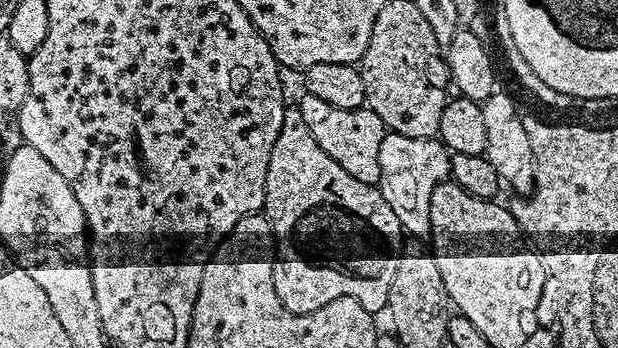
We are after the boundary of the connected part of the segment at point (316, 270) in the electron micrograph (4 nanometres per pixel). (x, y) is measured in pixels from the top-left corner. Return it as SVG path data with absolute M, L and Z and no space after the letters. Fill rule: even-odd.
M296 107L287 108L284 123L280 127L280 139L268 171L264 212L278 240L274 293L288 312L298 317L308 317L337 297L351 297L367 311L385 310L389 306L392 287L396 283L396 271L400 267L400 255L407 243L400 219L396 219L392 207L388 207L375 186L352 179L344 167L324 155L320 143L316 143L316 135L308 131L308 123Z

